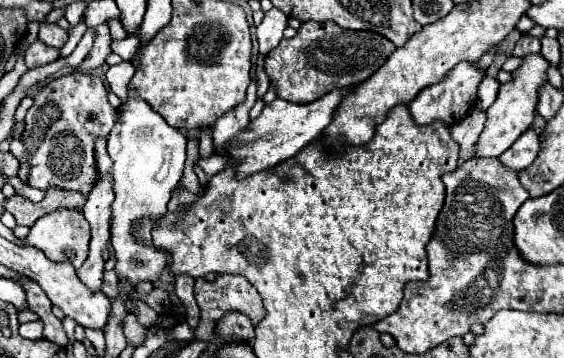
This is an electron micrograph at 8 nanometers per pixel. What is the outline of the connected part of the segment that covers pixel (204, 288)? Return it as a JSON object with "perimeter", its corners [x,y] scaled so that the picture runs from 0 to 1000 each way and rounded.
{"perimeter":[[[387,768],[383,785],[376,785],[376,791],[369,791],[365,779],[351,779],[344,791],[344,830],[348,830],[348,846],[355,858],[355,902],[344,925],[348,953],[376,947],[383,902],[390,897],[394,880],[401,880],[408,869],[433,874],[436,885],[443,885],[443,897],[450,908],[457,908],[468,891],[468,852],[465,852],[461,818],[440,791],[440,779],[429,779],[426,768]]]}

